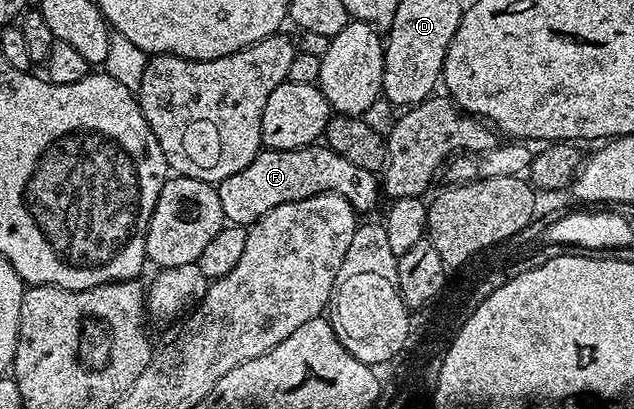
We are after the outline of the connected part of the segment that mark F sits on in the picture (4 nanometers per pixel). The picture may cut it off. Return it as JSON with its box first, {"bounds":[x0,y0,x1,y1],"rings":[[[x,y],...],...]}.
{"bounds":[217,145,381,225],"rings":[[[312,145],[288,151],[260,150],[259,156],[241,173],[225,177],[217,185],[224,220],[231,225],[250,225],[286,202],[301,201],[317,194],[339,194],[356,213],[371,211],[381,199],[381,183],[376,172],[345,161],[326,145]]]}

